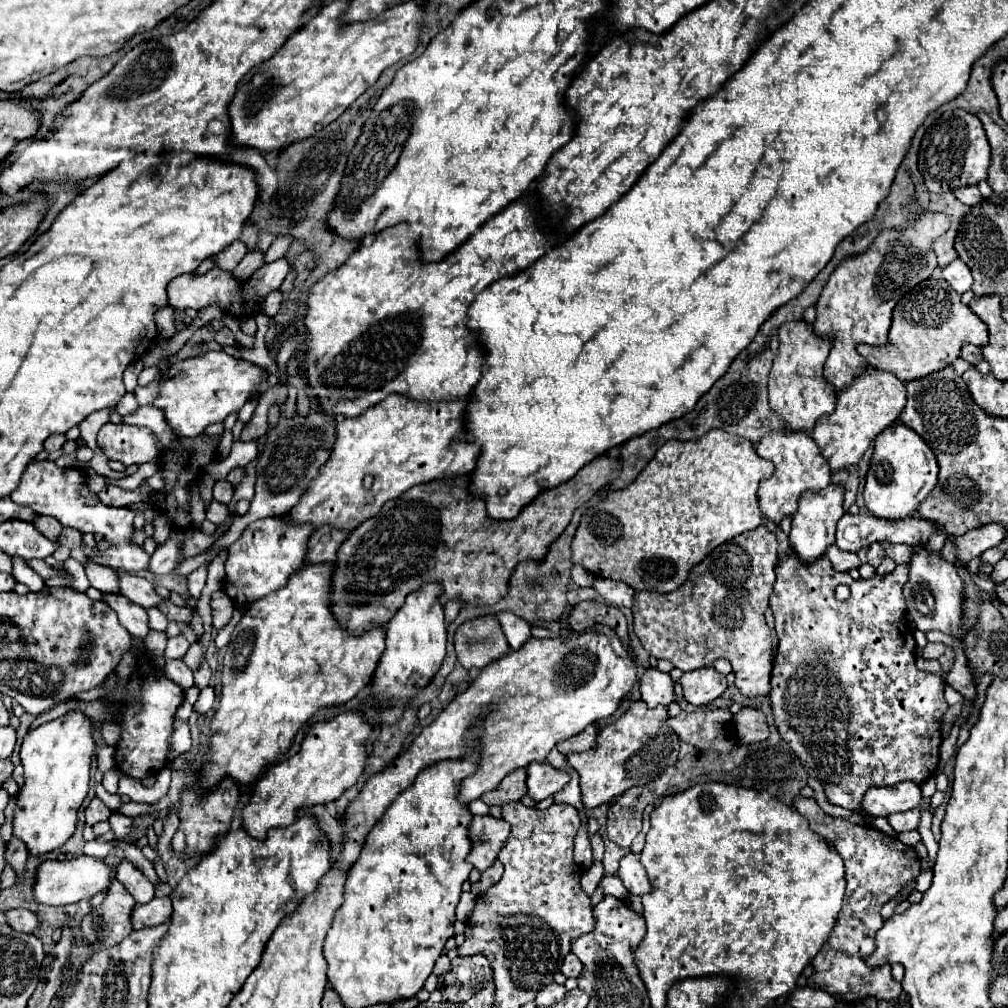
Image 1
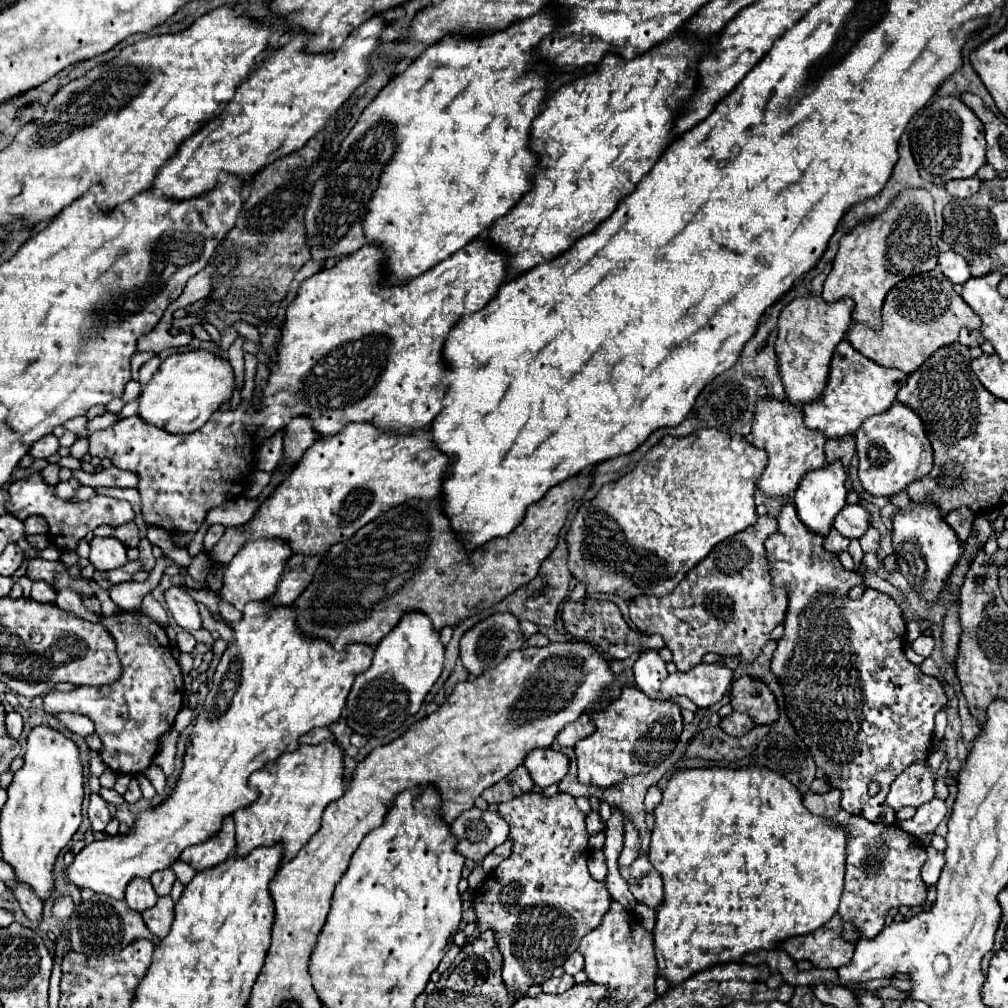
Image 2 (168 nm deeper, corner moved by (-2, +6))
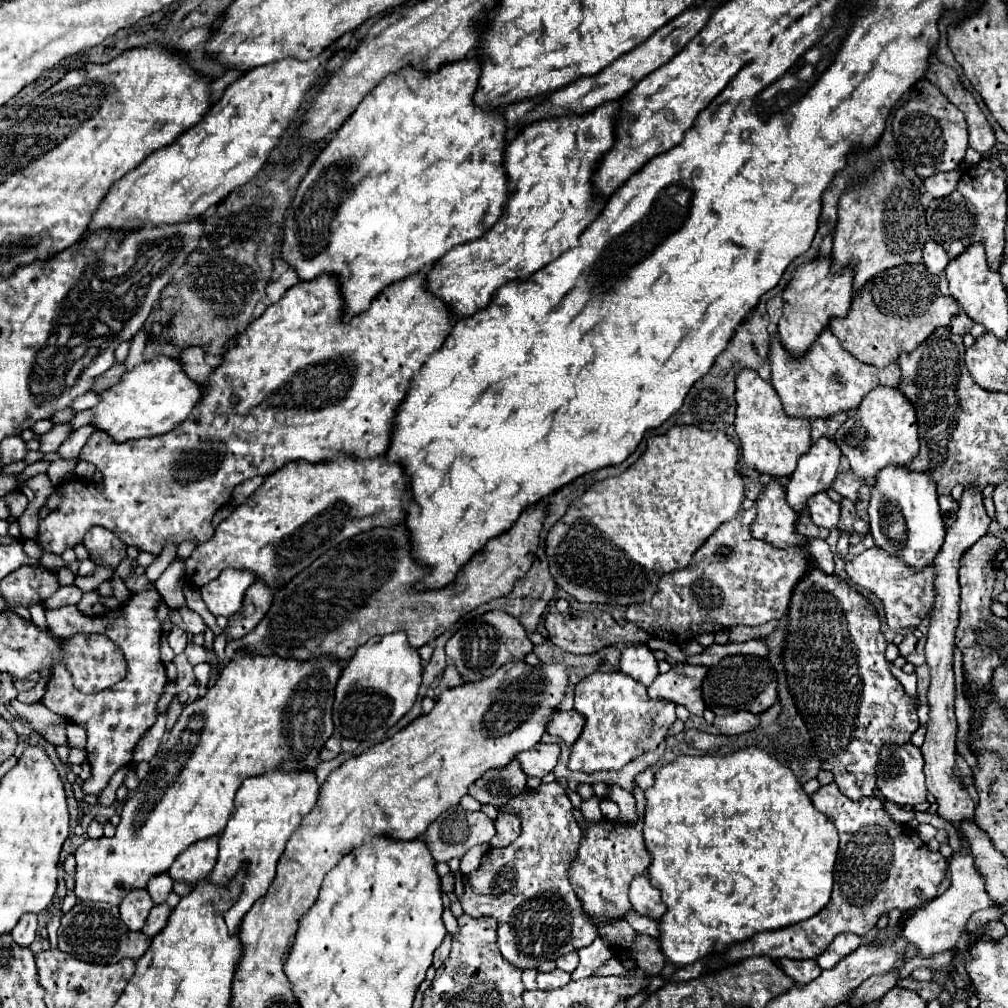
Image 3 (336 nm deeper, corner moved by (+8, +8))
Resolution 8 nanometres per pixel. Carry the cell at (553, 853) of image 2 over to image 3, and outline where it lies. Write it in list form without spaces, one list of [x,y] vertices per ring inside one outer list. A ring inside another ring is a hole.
[[[553,781],[549,785],[541,785],[537,791],[523,791],[521,795],[517,795],[517,799],[511,799],[499,811],[521,815],[521,835],[507,847],[487,851],[481,859],[481,865],[475,871],[463,875],[463,897],[459,899],[463,911],[471,917],[491,915],[497,919],[497,945],[501,949],[501,955],[509,963],[517,965],[521,971],[539,967],[541,963],[551,959],[555,961],[563,953],[589,947],[597,937],[597,929],[593,921],[583,913],[581,901],[577,901],[573,887],[567,881],[569,861],[573,859],[573,853],[577,851],[577,845],[581,841],[581,827],[573,817],[573,805],[563,787]]]

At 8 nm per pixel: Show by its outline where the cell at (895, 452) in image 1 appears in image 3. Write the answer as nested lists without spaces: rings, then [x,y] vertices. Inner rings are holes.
[[[877,387],[863,397],[849,419],[837,429],[835,443],[851,463],[851,471],[861,479],[875,477],[885,465],[909,465],[919,451],[917,417],[913,405],[897,387]]]

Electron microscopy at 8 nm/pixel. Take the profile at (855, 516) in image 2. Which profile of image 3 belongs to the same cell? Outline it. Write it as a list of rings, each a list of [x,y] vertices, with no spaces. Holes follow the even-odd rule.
[[[815,493],[809,501],[807,501],[807,507],[809,507],[809,515],[811,515],[811,521],[819,527],[827,527],[827,529],[833,529],[837,527],[839,523],[839,513],[841,513],[841,507],[839,503],[833,503],[827,493]]]

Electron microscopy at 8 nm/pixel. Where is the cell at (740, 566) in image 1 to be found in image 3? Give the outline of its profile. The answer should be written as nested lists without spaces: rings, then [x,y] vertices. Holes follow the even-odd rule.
[[[757,509],[741,511],[735,519],[723,523],[693,555],[691,563],[685,569],[673,571],[659,579],[657,593],[647,603],[635,603],[627,607],[627,621],[635,623],[651,637],[659,637],[671,643],[687,643],[689,639],[701,633],[715,633],[733,625],[763,625],[771,619],[781,619],[791,603],[795,585],[811,571],[821,569],[823,573],[833,573],[833,553],[823,539],[807,539],[803,547],[777,549],[767,541],[755,539],[751,535],[751,523]]]

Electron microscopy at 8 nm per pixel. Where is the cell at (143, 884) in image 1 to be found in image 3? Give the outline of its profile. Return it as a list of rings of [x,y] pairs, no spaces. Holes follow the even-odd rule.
[[[133,889],[131,893],[127,893],[127,897],[123,899],[123,903],[119,907],[121,919],[127,925],[127,929],[141,931],[151,907],[153,907],[153,901],[145,889]]]

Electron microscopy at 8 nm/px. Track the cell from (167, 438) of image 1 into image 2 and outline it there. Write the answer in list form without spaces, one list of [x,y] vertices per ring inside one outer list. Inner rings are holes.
[[[105,413],[105,415],[101,415],[101,417],[95,417],[95,419],[91,419],[89,421],[89,433],[93,433],[93,431],[97,431],[97,429],[107,429],[107,427],[111,427],[111,425],[115,425],[119,421],[119,415],[115,415],[115,413]]]

